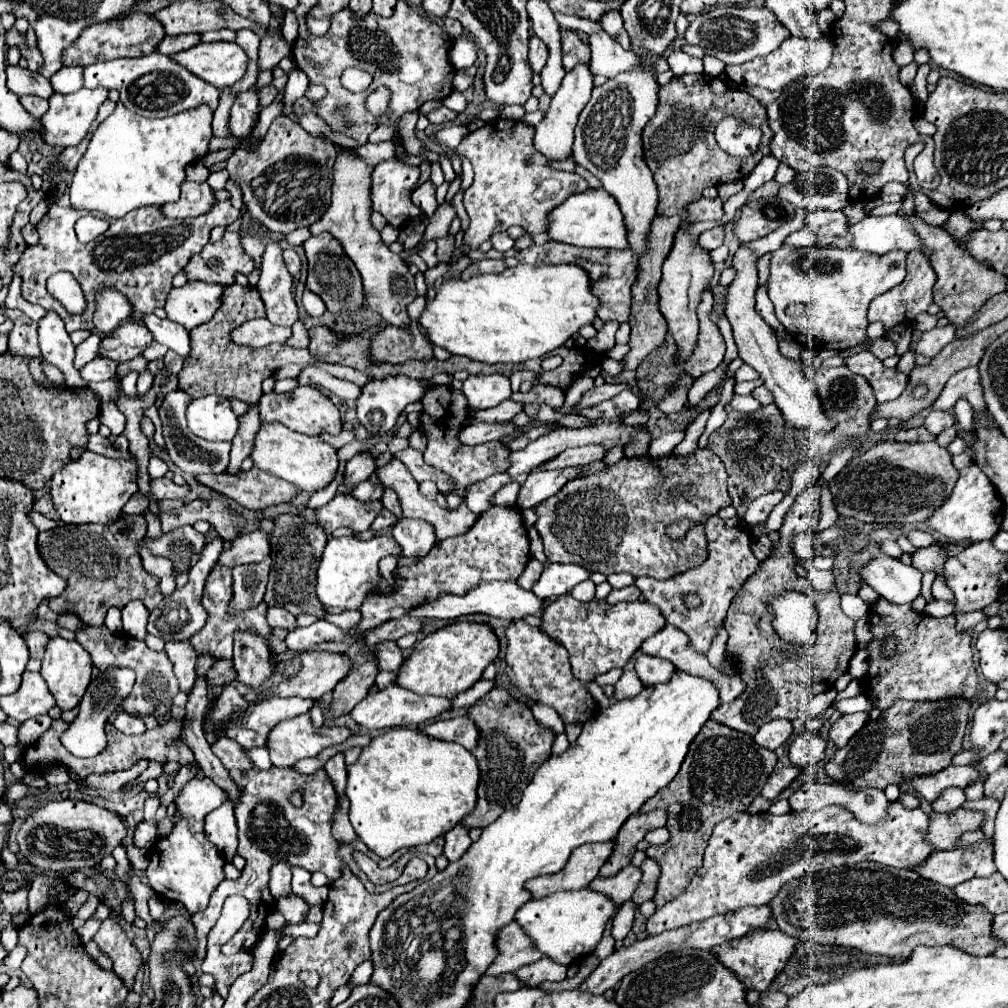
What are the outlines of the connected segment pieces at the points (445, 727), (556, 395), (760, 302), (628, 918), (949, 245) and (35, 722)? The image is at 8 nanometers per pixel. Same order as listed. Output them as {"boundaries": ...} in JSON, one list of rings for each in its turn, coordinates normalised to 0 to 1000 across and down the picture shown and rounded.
{"boundaries":[[[[464,710],[429,716],[429,718],[421,720],[419,726],[425,728],[425,730],[429,730],[429,732],[435,732],[435,734],[454,736],[462,744],[470,744],[472,738],[474,738],[474,730],[476,730],[474,720]]],[[[532,381],[528,383],[526,389],[518,391],[518,389],[510,389],[508,391],[508,397],[512,399],[518,399],[518,401],[542,401],[550,407],[556,407],[560,403],[560,387],[558,385],[552,385],[552,383],[544,383],[544,381]]],[[[756,282],[756,284],[752,286],[752,290],[750,290],[750,308],[752,308],[752,312],[768,325],[768,329],[772,331],[776,323],[774,323],[772,315],[768,313],[768,304],[766,304],[766,300],[764,300],[764,296],[762,296],[762,282]]],[[[623,893],[615,899],[611,911],[609,911],[609,919],[607,919],[607,929],[611,935],[617,935],[619,929],[625,925],[627,921],[627,913],[629,913],[629,907],[633,903],[633,897],[629,893]]],[[[903,214],[901,218],[905,226],[909,226],[909,232],[917,238],[917,246],[921,246],[925,266],[931,272],[931,278],[927,282],[927,300],[935,306],[935,310],[938,312],[942,321],[948,323],[948,327],[958,325],[962,315],[976,304],[980,296],[998,288],[998,274],[968,260],[960,250],[950,246],[946,236],[937,226],[921,224],[909,214]]],[[[38,710],[38,712],[26,714],[18,722],[18,736],[22,740],[32,740],[40,732],[40,728],[50,722],[50,718],[52,718],[52,712],[50,710]]]]}

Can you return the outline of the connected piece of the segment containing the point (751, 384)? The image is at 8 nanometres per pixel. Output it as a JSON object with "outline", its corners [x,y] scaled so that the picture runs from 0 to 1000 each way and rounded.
{"outline":[[[752,375],[752,377],[730,380],[728,383],[728,390],[737,393],[744,392],[749,385],[756,383],[757,380],[758,378],[756,375]]]}

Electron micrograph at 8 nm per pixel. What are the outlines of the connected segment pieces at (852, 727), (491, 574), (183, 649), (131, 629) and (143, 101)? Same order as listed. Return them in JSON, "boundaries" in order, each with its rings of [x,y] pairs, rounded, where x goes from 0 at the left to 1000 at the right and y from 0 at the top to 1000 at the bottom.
{"boundaries":[[[[849,706],[849,708],[841,708],[841,710],[833,710],[825,722],[823,722],[823,734],[831,740],[837,742],[843,732],[861,716],[861,706]]],[[[488,502],[484,508],[476,510],[472,520],[458,532],[437,536],[429,548],[425,548],[415,560],[397,562],[393,567],[399,571],[395,583],[383,591],[369,591],[365,599],[361,599],[359,615],[347,627],[351,631],[359,631],[361,623],[371,623],[373,619],[385,617],[389,613],[405,611],[417,599],[435,593],[437,589],[452,589],[458,591],[464,585],[472,583],[476,577],[488,575],[506,575],[512,577],[518,565],[526,556],[526,536],[522,530],[518,506],[514,502]]],[[[169,635],[169,637],[165,637],[163,645],[165,645],[167,653],[171,655],[173,665],[177,669],[177,675],[179,675],[179,681],[181,681],[179,685],[188,687],[192,683],[194,675],[196,675],[196,669],[192,665],[196,651],[194,651],[192,643],[188,641],[187,635],[181,635],[181,637]]],[[[131,595],[127,601],[121,603],[121,619],[129,631],[143,635],[145,631],[145,617],[147,617],[147,603],[139,595]]],[[[151,52],[139,58],[115,58],[109,62],[99,62],[83,67],[83,85],[97,87],[103,85],[107,89],[117,89],[119,101],[145,117],[163,117],[187,107],[194,107],[198,103],[208,103],[210,109],[216,105],[218,91],[210,83],[204,83],[194,73],[187,71],[187,67],[173,62],[171,56]]]]}

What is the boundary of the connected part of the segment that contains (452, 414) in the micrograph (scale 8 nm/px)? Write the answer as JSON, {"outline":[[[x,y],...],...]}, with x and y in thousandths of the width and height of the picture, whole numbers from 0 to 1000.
{"outline":[[[425,381],[421,393],[419,393],[419,419],[417,419],[417,429],[423,433],[425,442],[421,446],[421,456],[438,466],[448,474],[448,490],[462,492],[462,484],[470,478],[476,478],[492,468],[502,468],[506,460],[506,446],[502,444],[500,438],[482,438],[476,442],[462,442],[456,438],[454,431],[462,423],[462,419],[468,415],[466,411],[472,409],[464,403],[464,397],[458,387],[452,387],[450,383],[442,381]]]}

